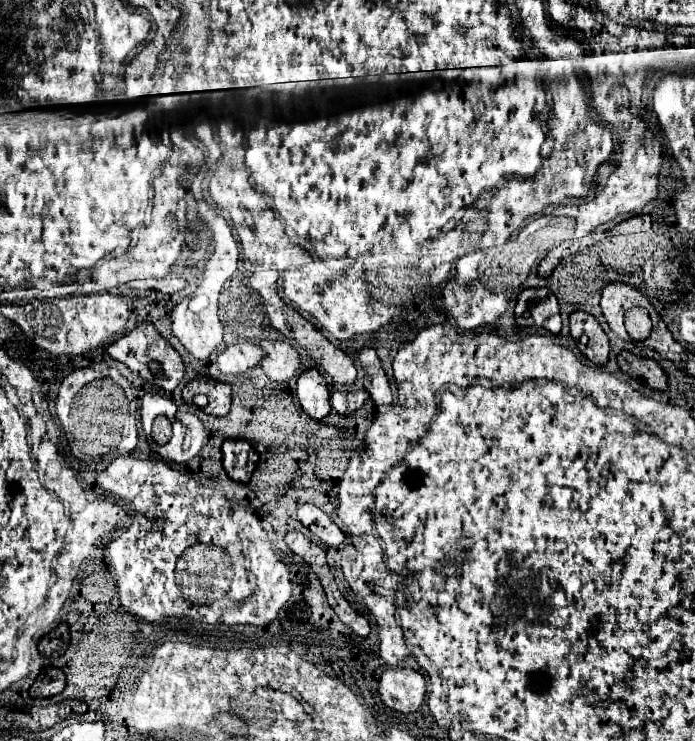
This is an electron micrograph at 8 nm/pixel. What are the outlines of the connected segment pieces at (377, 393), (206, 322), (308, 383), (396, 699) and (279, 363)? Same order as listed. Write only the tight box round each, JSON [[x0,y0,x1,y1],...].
[[360,350,392,404],[172,192,240,360],[296,368,330,420],[380,668,426,714],[260,340,300,382]]

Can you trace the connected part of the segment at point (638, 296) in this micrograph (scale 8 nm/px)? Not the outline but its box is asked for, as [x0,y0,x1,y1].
[600,282,652,340]

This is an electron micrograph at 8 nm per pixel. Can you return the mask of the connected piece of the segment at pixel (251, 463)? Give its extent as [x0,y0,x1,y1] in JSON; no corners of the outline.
[222,440,260,482]

